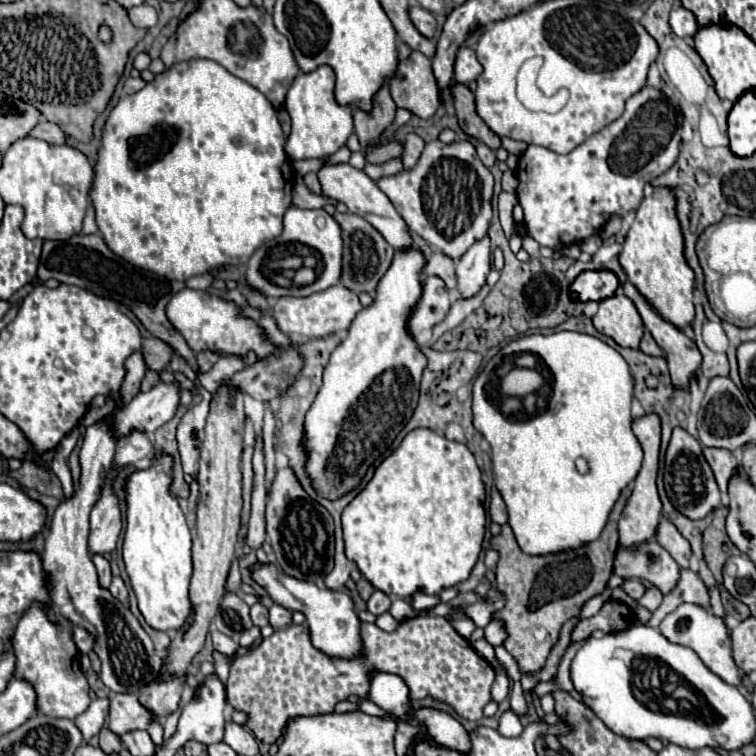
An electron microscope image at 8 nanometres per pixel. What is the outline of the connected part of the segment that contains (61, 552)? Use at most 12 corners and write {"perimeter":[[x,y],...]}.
{"perimeter":[[104,418],[84,432],[82,478],[42,554],[62,618],[94,636],[100,678],[136,694],[164,658],[98,582],[88,514],[114,460]]}

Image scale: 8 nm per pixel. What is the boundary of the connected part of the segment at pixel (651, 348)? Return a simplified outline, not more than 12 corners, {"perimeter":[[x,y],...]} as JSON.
{"perimeter":[[650,332],[642,336],[640,350],[648,356],[662,356],[664,352],[654,342]]}

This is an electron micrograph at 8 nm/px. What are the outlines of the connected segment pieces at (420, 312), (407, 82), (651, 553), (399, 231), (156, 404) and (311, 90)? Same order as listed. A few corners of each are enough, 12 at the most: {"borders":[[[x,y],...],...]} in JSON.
{"borders":[[[426,276],[422,298],[408,322],[418,334],[450,310],[442,278]],[[414,50],[390,78],[400,108],[430,118],[440,88],[430,58]],[[656,540],[618,546],[614,572],[648,580],[662,594],[680,566]],[[350,164],[318,170],[322,196],[364,216],[396,250],[412,246],[388,196]],[[160,382],[116,414],[116,438],[152,434],[180,406],[180,384]],[[334,70],[300,72],[286,94],[290,160],[332,156],[354,130]]]}

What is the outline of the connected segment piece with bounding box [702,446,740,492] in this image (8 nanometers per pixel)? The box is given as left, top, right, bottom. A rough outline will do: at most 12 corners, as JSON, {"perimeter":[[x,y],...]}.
{"perimeter":[[702,448],[722,492],[740,466],[724,448]]}

